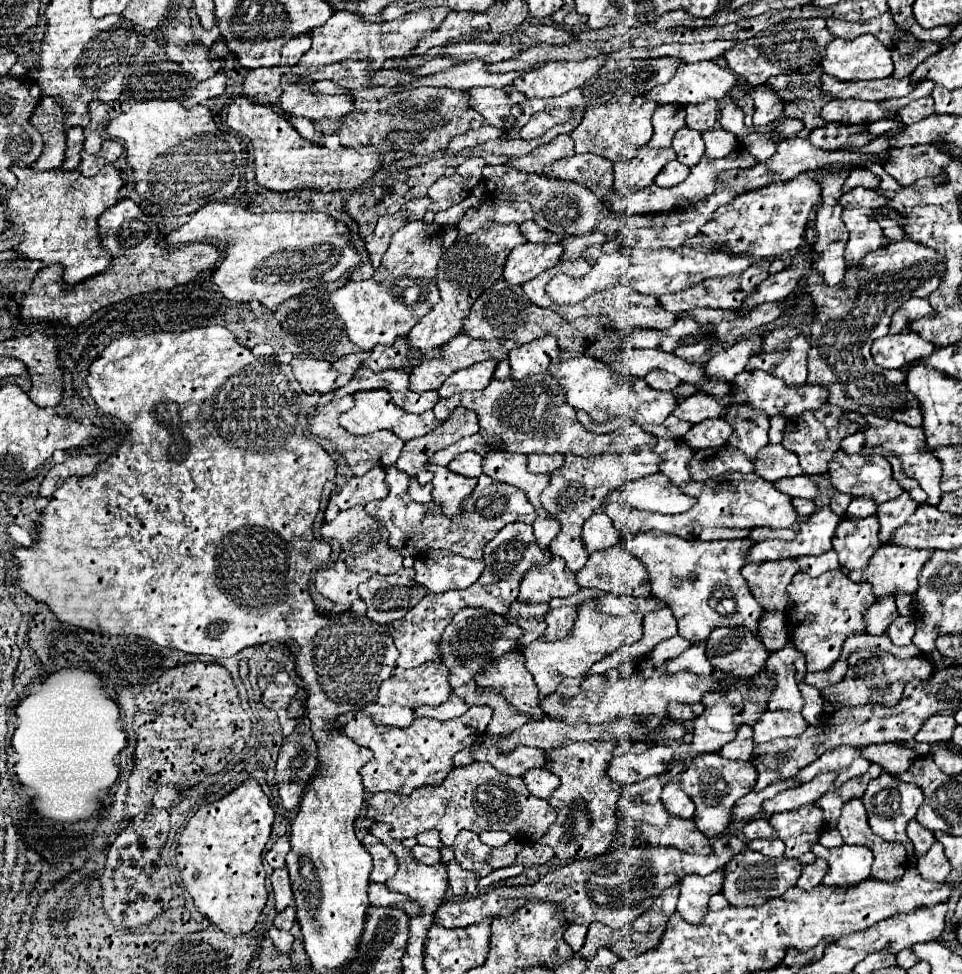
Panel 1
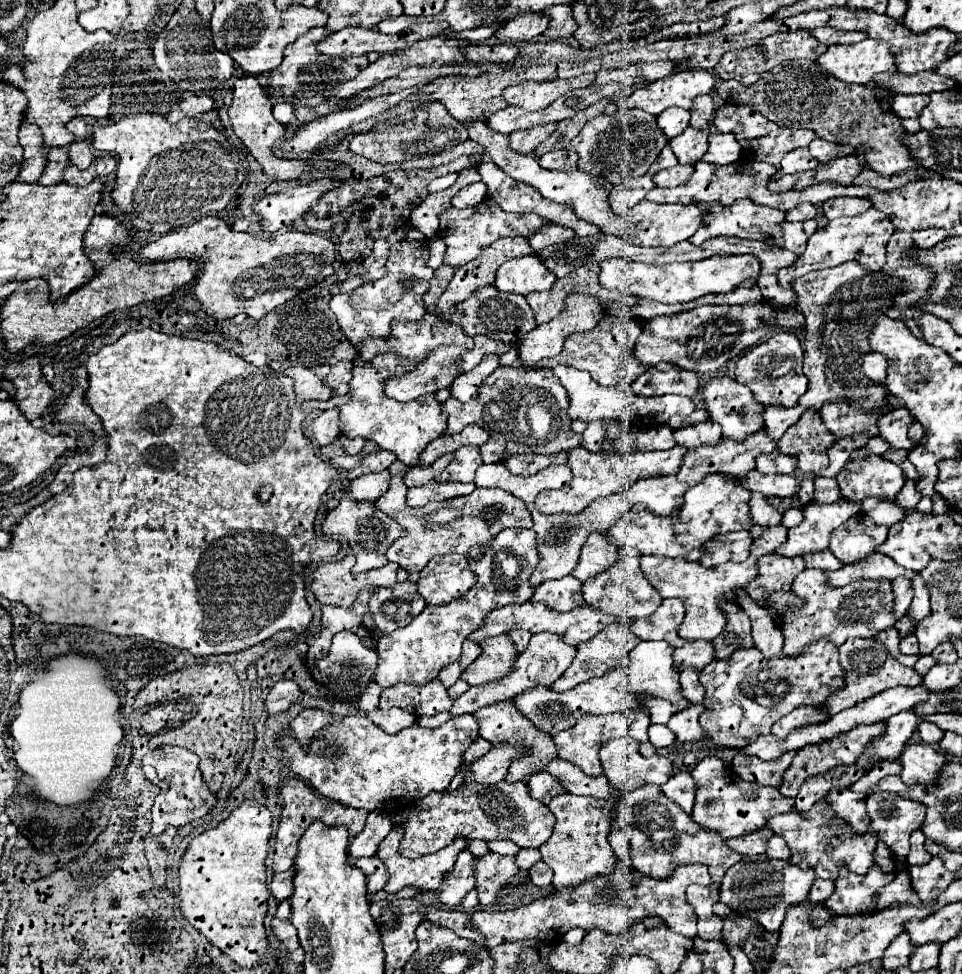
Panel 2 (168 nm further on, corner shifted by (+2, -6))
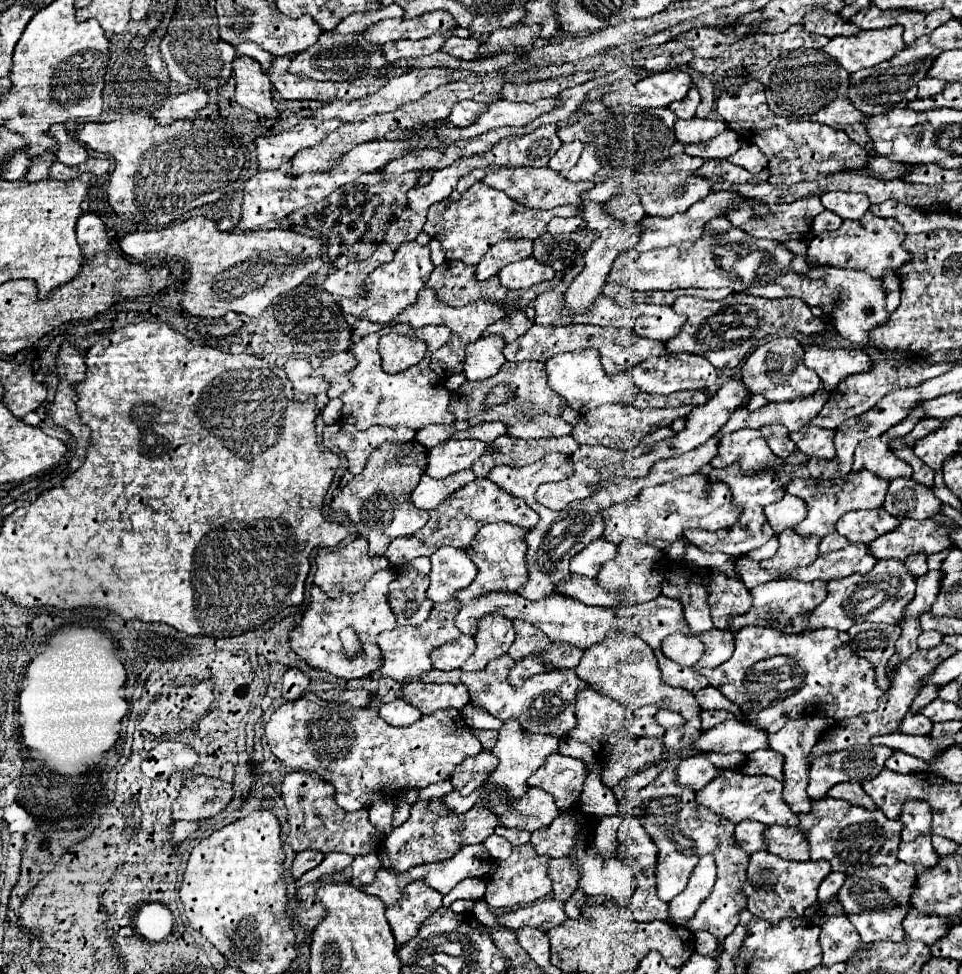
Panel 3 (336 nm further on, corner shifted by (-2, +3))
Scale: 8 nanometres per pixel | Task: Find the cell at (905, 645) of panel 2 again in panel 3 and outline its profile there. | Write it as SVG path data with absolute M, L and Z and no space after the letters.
M923 631L919 635L919 647L921 649L933 649L933 647L941 645L941 639L943 639L943 633L939 633L939 631Z

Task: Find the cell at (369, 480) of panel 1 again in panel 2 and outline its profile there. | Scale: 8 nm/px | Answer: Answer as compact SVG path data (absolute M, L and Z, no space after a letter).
M383 470L383 472L369 472L351 480L343 488L343 492L359 502L367 502L367 500L375 502L387 492L387 488L389 488L389 470Z

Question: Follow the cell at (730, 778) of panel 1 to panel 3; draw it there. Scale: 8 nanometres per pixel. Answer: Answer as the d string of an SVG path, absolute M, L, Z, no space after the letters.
M725 769L717 779L697 791L697 801L721 817L727 817L733 823L755 819L763 825L783 825L795 827L799 825L799 817L783 805L783 783L775 781L773 777L747 777L739 771Z

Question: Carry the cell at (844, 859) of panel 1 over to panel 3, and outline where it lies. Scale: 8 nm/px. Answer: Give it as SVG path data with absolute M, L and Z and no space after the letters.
M899 861L895 867L889 869L889 881L887 881L887 885L879 893L875 893L875 911L859 911L859 913L853 913L853 911L857 911L857 903L853 901L851 883L847 881L841 887L837 899L845 907L845 913L847 913L849 921L855 925L855 929L857 929L857 933L859 933L859 937L861 937L863 943L873 943L873 941L895 941L895 943L901 943L905 939L903 919L905 919L905 915L911 909L911 893L913 893L915 881L917 881L915 867Z

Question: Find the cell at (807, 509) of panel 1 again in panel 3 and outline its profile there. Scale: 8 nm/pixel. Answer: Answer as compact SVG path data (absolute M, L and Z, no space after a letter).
M787 493L781 501L767 505L765 515L767 515L773 531L781 533L783 529L795 527L799 521L803 521L803 517L807 515L807 507L803 505L803 499Z

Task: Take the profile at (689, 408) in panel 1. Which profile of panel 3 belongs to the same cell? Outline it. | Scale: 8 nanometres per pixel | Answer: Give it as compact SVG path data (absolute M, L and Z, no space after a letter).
M609 403L609 405L601 405L597 409L587 411L585 415L581 415L579 423L573 427L571 437L575 441L579 441L579 445L605 445L605 447L613 447L613 449L623 449L623 451L631 451L633 447L639 445L639 441L649 435L651 431L657 431L661 427L671 427L671 423L677 417L687 417L691 409L635 409L623 403Z

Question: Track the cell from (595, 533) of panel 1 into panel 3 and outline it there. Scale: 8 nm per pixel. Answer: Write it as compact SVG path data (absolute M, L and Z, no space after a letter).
M597 539L591 545L587 545L587 549L583 549L583 553L577 553L571 559L571 573L585 575L585 577L597 577L601 565L611 561L615 557L615 551L617 551L617 547L613 543Z

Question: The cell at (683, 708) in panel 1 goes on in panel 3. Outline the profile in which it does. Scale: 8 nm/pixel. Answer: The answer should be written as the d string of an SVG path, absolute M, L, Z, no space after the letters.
M701 711L701 731L711 729L717 723L725 721L725 719L733 719L733 713L727 713L727 711Z

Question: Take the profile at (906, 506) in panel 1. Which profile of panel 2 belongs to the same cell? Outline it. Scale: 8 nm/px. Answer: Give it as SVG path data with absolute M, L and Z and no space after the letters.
M907 480L905 486L901 488L901 492L897 494L895 504L897 504L903 512L909 512L909 510L915 510L915 506L917 506L919 500L921 500L921 494L915 490L915 482L913 482L913 480Z

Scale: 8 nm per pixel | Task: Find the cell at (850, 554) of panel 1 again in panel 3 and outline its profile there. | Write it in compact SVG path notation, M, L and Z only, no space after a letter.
M883 507L871 511L851 511L837 521L837 531L849 543L871 543L873 539L895 531L901 521L889 515Z

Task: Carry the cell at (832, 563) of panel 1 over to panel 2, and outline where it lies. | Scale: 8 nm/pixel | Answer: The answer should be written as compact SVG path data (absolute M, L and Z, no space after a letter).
M823 550L823 552L815 552L815 554L807 554L803 556L807 568L817 568L817 570L823 570L823 572L829 572L829 570L839 570L841 564L839 560L829 552L829 550Z

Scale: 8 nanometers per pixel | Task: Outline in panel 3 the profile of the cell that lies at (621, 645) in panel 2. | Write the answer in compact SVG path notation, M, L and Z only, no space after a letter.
M611 633L611 637L607 637L607 641L595 645L583 653L579 667L575 667L575 673L583 681L587 681L595 689L599 689L601 693L623 703L629 711L635 711L641 705L657 705L661 709L671 709L671 711L681 713L685 719L685 725L669 728L665 731L663 742L667 751L685 749L691 741L699 737L701 729L699 713L701 713L701 709L699 709L699 705L695 705L695 695L687 693L683 689L663 685L655 655L637 637L633 637L629 633Z

